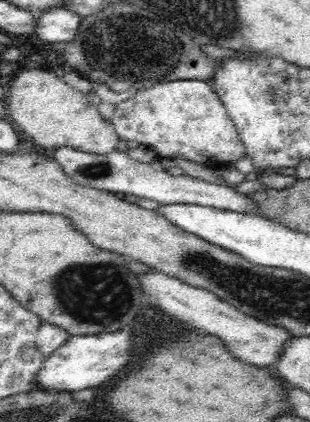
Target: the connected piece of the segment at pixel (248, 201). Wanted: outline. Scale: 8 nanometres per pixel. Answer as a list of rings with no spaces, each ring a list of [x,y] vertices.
[[[58,148],[54,150],[52,159],[61,165],[62,171],[78,185],[89,188],[96,188],[102,191],[112,191],[113,193],[127,193],[136,195],[140,199],[150,199],[158,201],[163,205],[172,204],[194,204],[223,209],[231,212],[249,213],[258,215],[258,206],[252,198],[245,197],[245,194],[234,192],[222,185],[211,182],[198,181],[192,177],[181,174],[178,176],[168,175],[166,170],[162,170],[157,165],[152,167],[152,163],[142,163],[134,160],[126,152],[112,150],[107,154],[84,153],[82,150],[72,148]]]

